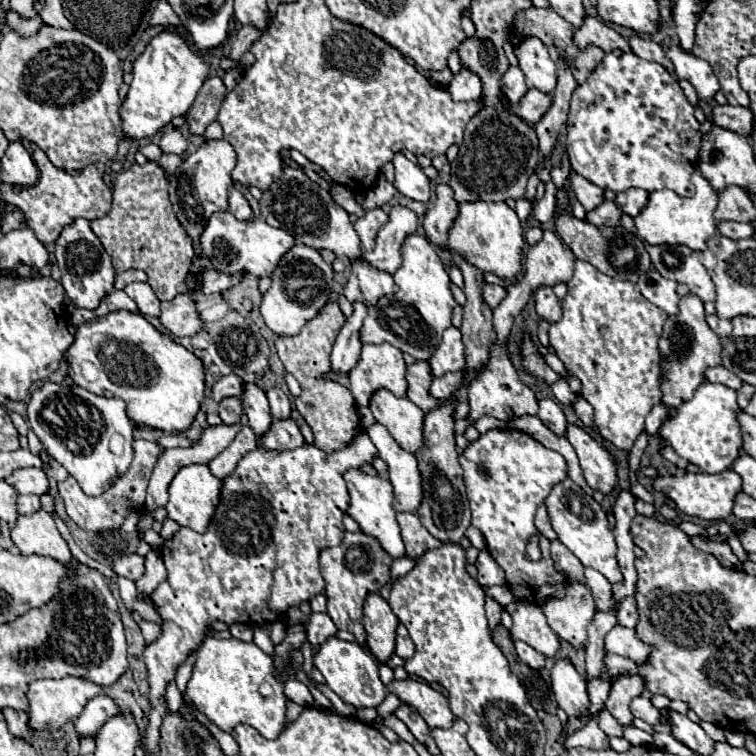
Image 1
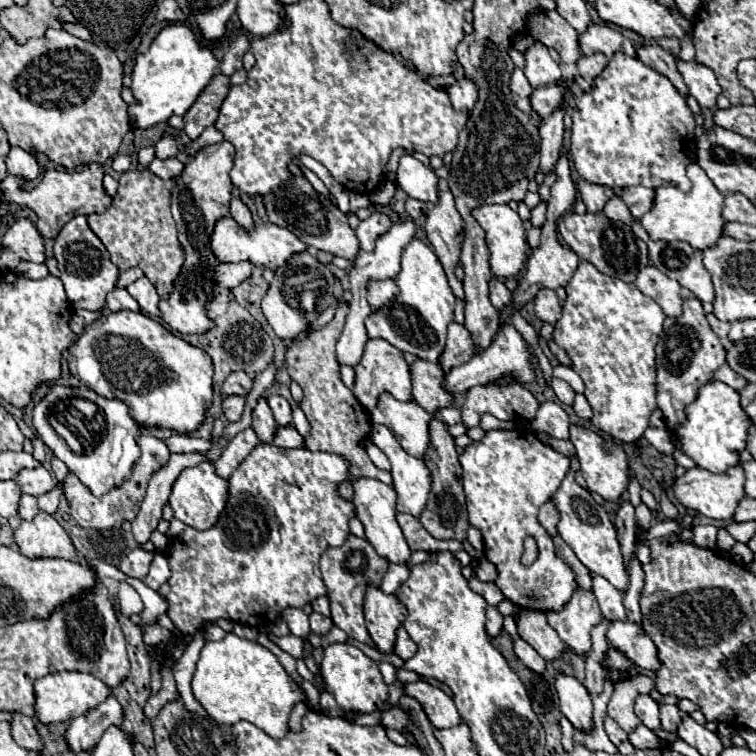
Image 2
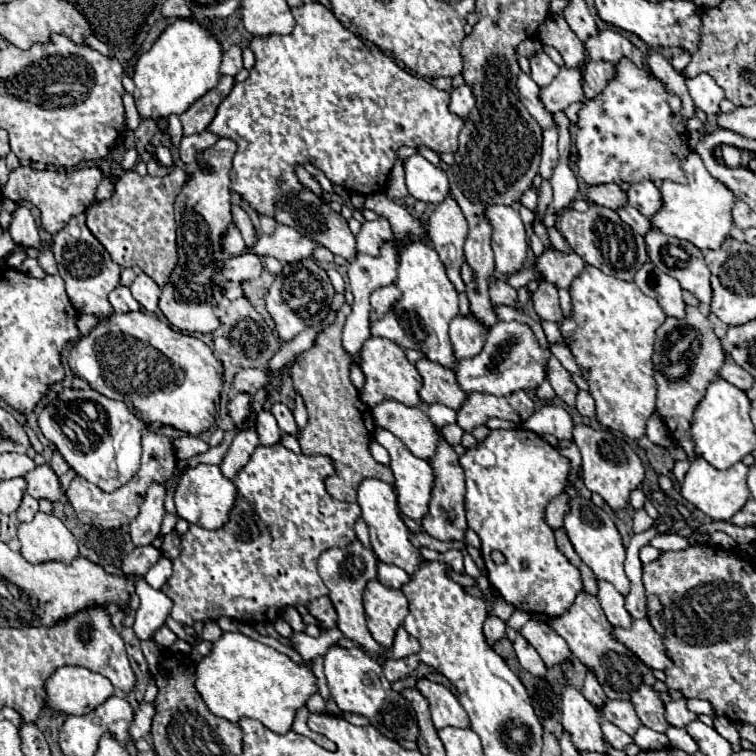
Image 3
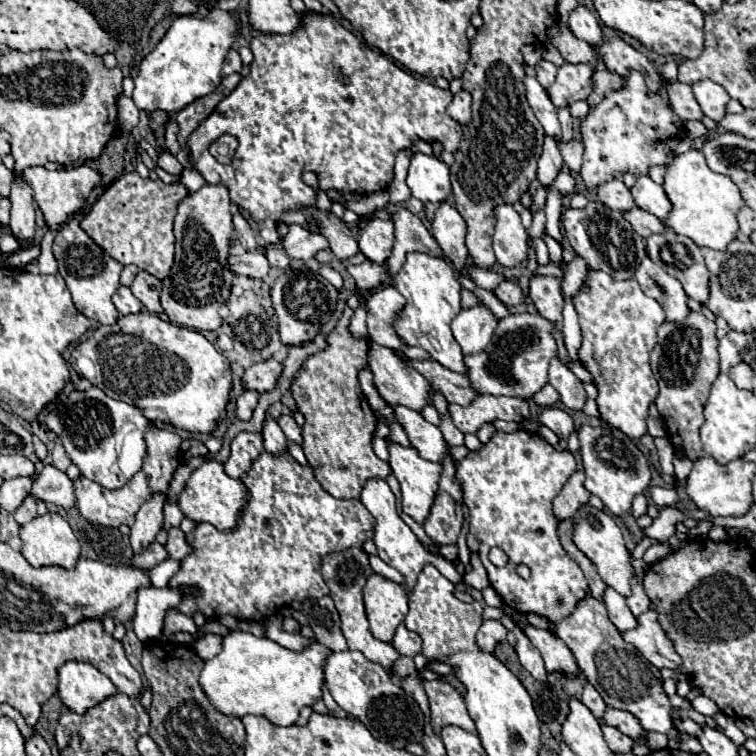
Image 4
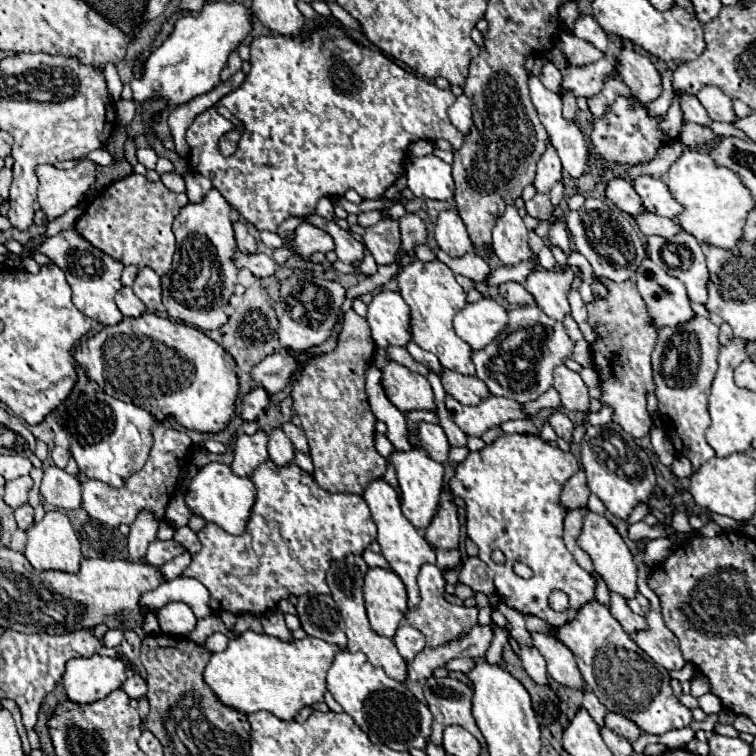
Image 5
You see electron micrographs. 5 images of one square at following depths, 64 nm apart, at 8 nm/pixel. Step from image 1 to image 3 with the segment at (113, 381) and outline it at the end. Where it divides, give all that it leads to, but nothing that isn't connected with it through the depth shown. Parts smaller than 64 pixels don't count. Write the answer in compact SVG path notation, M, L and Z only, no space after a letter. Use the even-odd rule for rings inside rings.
M126 312L100 320L88 336L80 338L74 354L94 356L100 364L96 372L80 368L92 378L90 386L106 398L126 402L146 424L168 424L192 436L208 432L214 424L224 384L220 360L200 338L170 328L156 314Z

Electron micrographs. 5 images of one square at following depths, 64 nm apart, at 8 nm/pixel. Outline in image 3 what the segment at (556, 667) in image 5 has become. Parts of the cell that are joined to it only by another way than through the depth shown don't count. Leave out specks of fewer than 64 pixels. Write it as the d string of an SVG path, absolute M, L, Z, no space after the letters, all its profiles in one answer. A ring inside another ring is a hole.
M528 620L522 626L520 632L538 650L538 654L544 660L546 668L552 668L552 666L562 664L562 662L572 658L572 652L568 648L568 644L548 624Z

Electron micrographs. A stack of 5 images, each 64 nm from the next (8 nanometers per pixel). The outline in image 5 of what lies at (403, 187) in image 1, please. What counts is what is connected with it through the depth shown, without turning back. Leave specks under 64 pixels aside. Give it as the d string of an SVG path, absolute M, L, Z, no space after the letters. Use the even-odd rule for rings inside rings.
M434 154L422 158L410 158L406 166L408 188L418 198L450 200L454 196L452 168Z

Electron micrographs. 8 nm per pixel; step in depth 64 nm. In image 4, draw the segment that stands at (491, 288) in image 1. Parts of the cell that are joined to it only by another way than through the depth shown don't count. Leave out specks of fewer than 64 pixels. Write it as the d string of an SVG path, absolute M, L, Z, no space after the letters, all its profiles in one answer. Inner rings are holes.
M512 280L502 282L502 284L494 290L494 294L496 294L496 298L498 298L500 302L504 302L506 306L518 306L518 304L522 304L522 302L528 300L526 294L522 292L522 288L520 288L516 282L512 282Z

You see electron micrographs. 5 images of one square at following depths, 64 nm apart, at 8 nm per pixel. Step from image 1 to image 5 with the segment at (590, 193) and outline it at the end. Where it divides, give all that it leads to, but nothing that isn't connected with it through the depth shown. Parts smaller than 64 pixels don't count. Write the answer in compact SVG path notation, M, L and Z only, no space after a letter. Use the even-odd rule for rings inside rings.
M612 178L608 184L606 184L606 196L608 200L624 210L626 214L632 214L632 216L638 216L638 214L644 214L646 208L638 196L638 192L634 190L632 182L624 180L624 178Z

